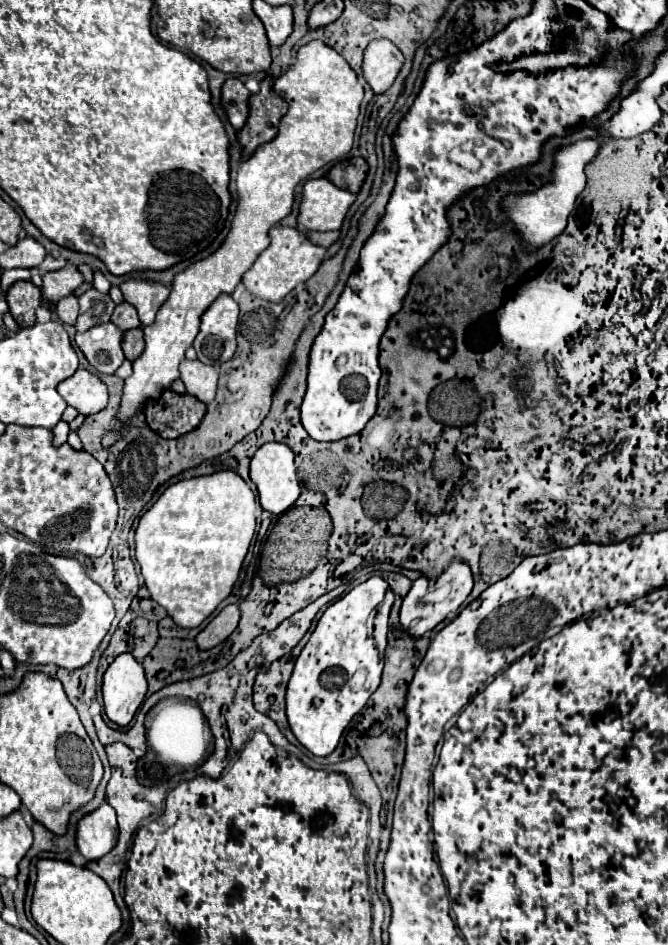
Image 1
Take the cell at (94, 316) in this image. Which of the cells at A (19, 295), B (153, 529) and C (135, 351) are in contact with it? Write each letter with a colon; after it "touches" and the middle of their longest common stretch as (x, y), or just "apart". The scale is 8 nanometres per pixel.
A: apart
B: apart
C: apart

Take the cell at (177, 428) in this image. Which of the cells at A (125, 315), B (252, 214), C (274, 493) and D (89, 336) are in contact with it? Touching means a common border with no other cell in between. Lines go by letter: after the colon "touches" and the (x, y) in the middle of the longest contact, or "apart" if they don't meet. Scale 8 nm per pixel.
A: apart
B: touches (154, 398)
C: apart
D: apart

